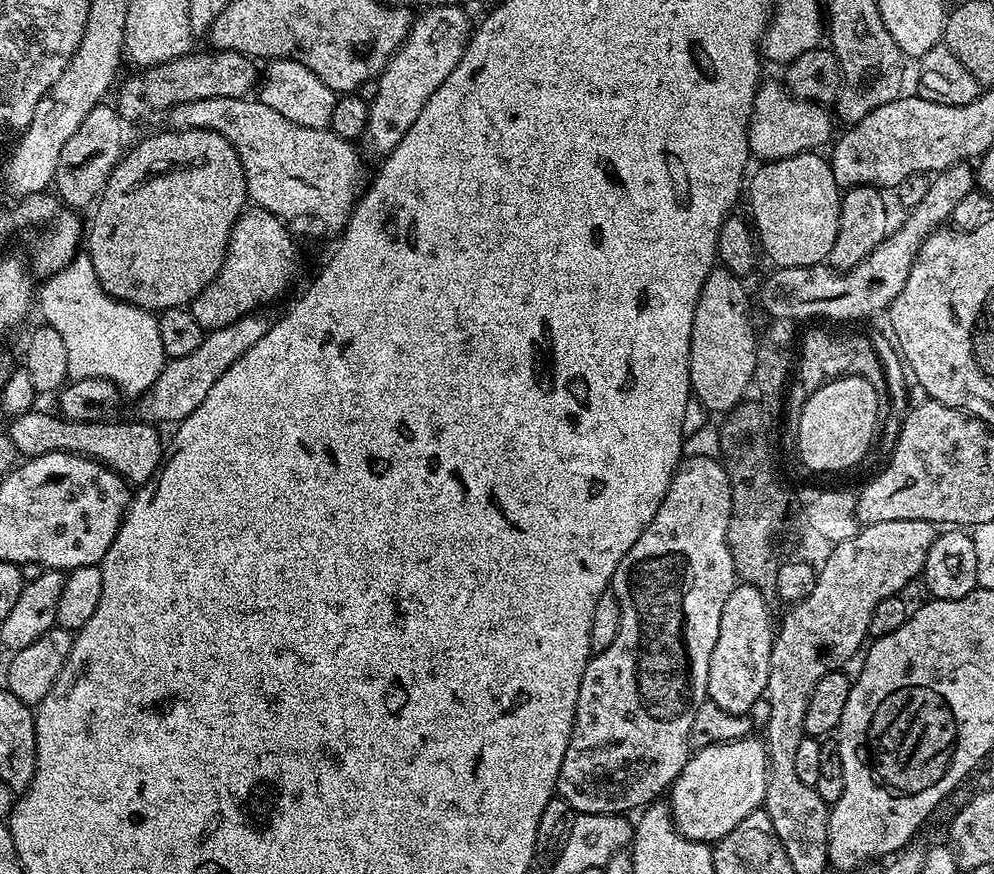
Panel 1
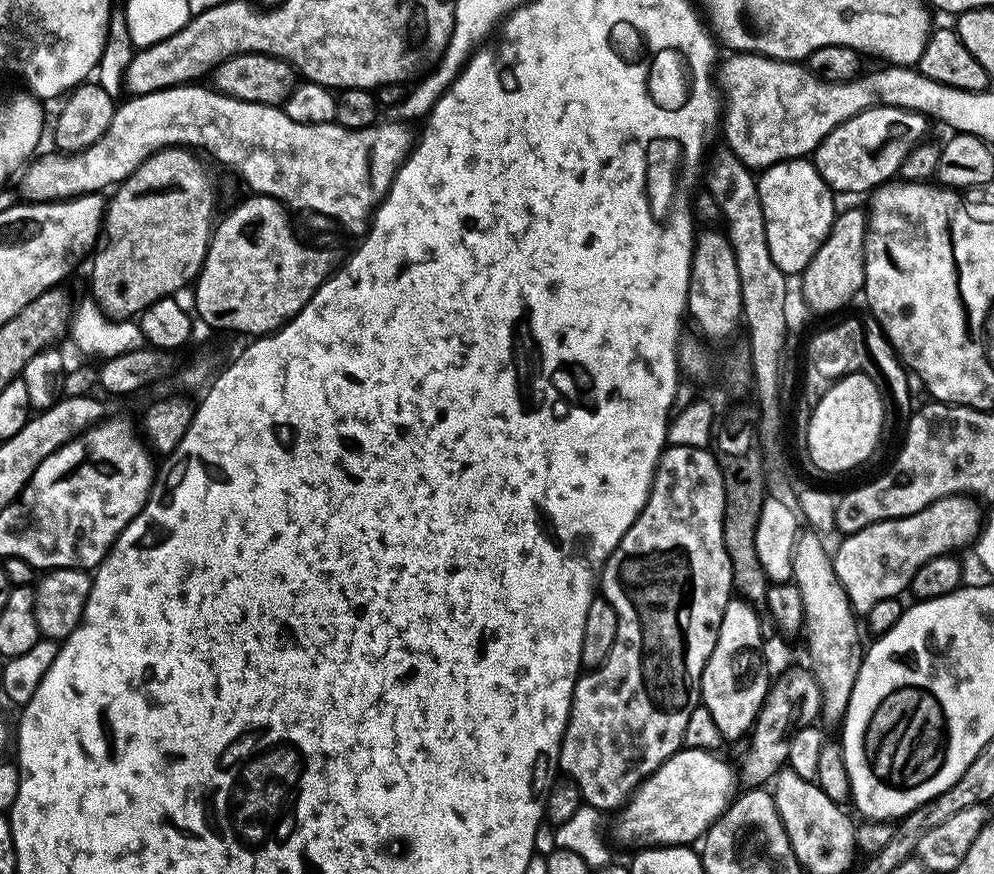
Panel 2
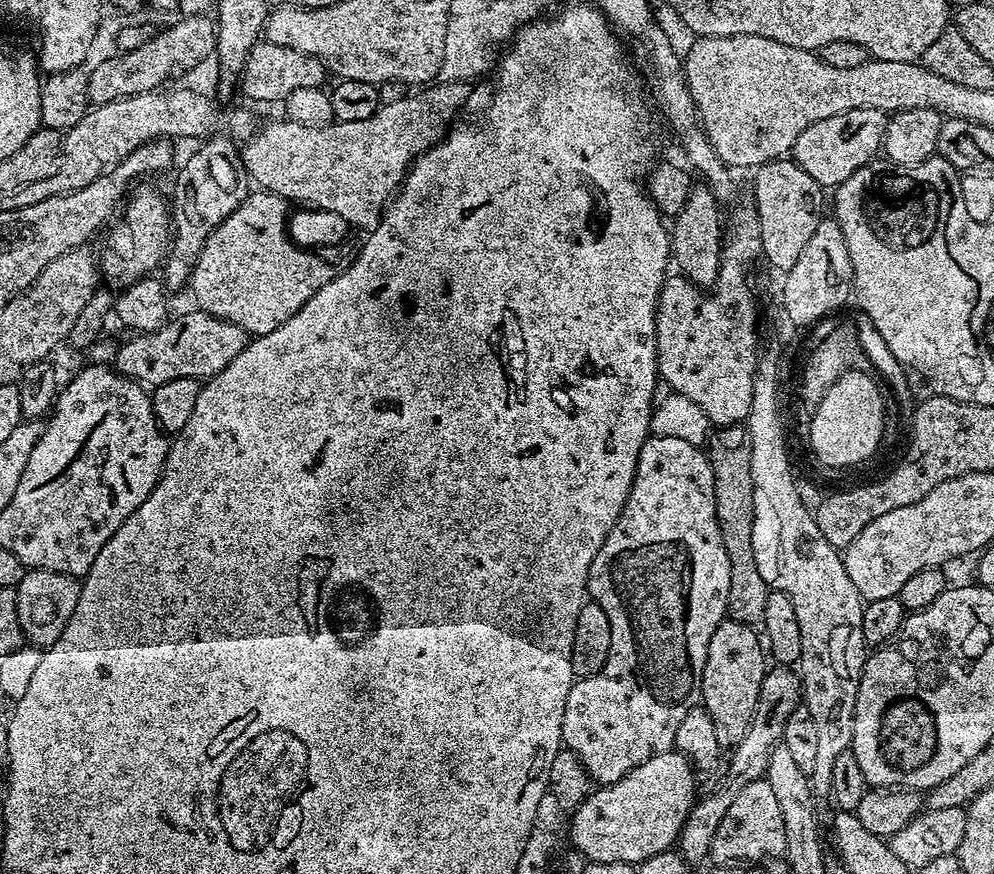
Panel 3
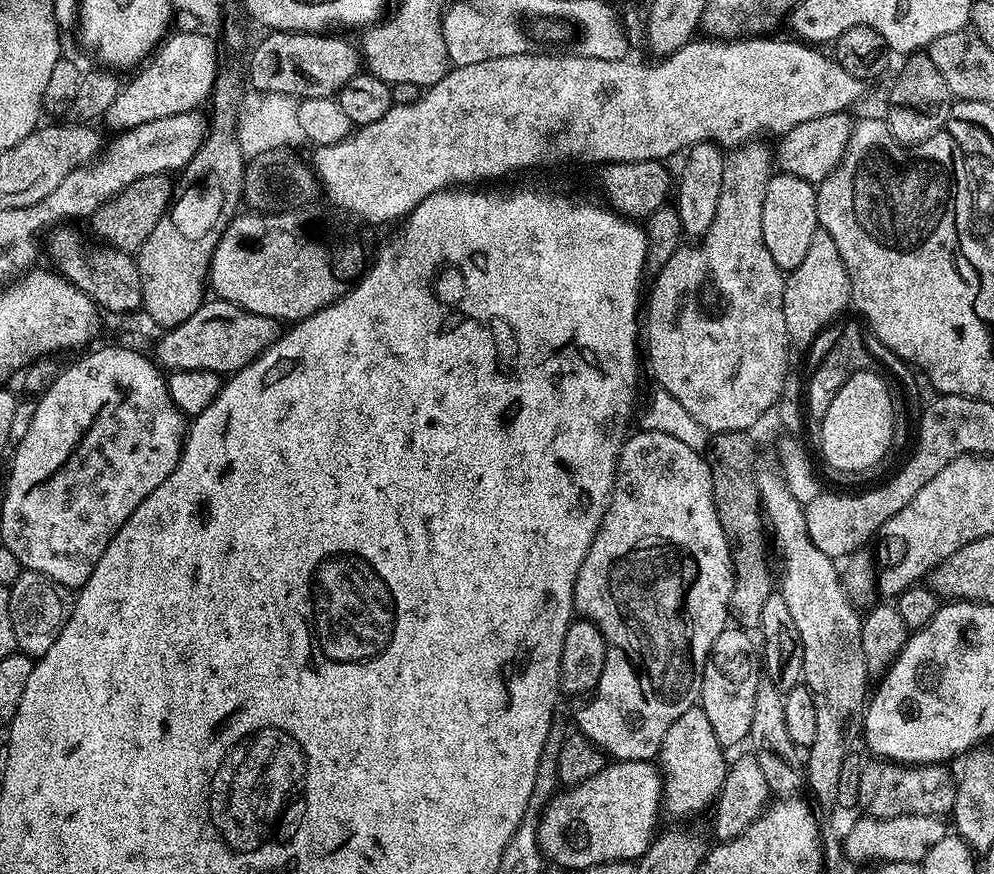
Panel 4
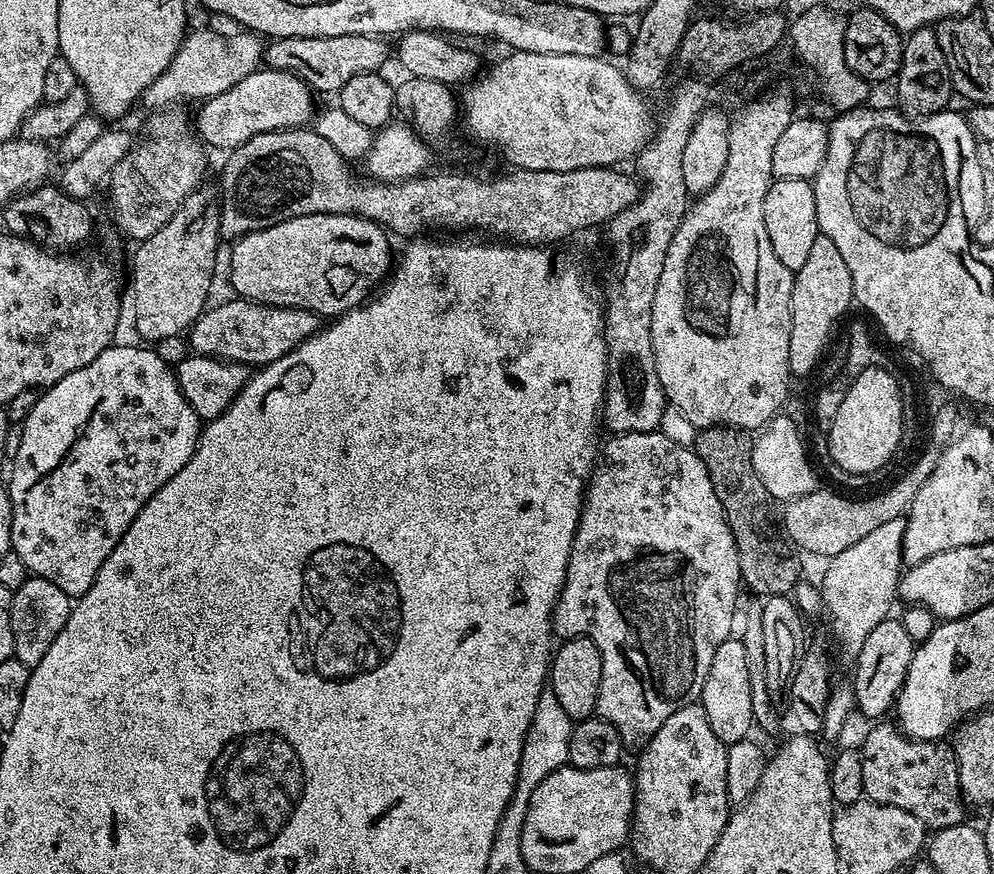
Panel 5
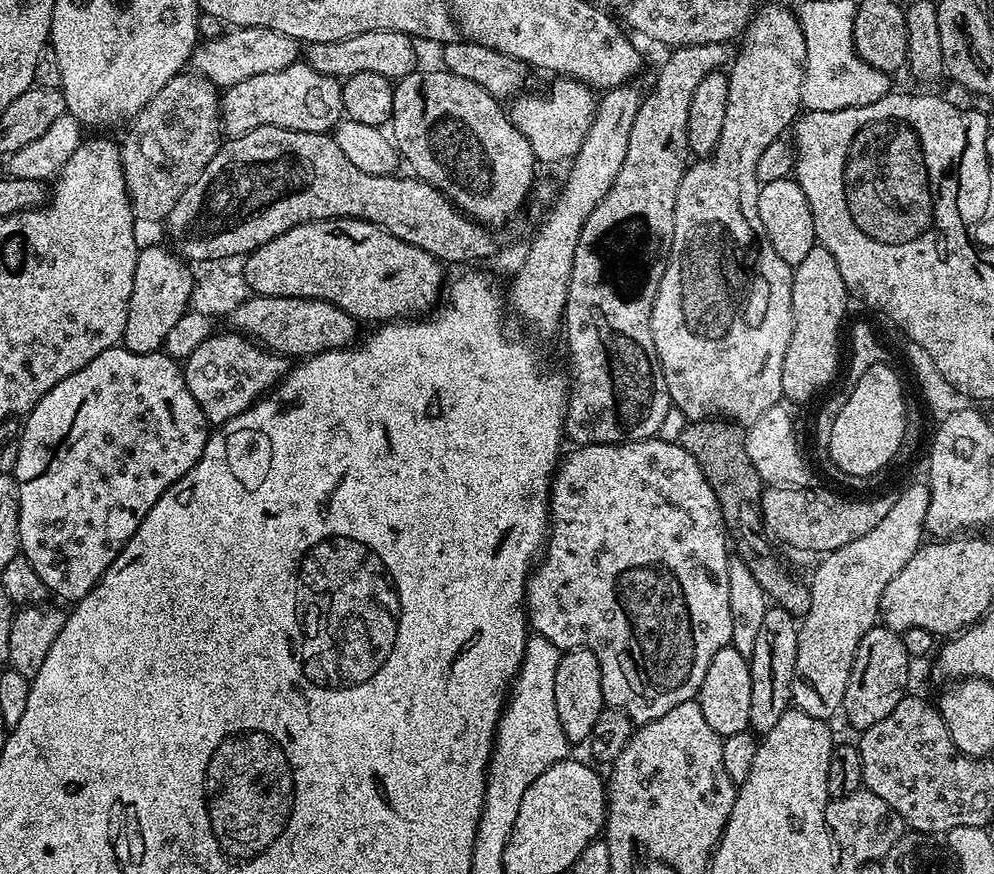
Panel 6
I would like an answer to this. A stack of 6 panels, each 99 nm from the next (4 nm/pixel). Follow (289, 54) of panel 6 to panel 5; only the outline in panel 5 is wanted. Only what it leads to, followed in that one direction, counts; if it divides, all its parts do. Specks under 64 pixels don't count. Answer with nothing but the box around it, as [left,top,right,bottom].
[142,30,265,110]

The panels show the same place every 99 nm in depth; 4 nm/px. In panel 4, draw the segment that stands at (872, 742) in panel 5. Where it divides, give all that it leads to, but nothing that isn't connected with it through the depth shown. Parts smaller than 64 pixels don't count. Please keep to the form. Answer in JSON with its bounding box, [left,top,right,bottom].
[858,759,957,818]

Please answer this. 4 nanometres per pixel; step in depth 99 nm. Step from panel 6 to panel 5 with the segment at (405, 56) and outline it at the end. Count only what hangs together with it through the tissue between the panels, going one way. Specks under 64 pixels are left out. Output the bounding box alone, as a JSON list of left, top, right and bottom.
[263,34,388,94]

